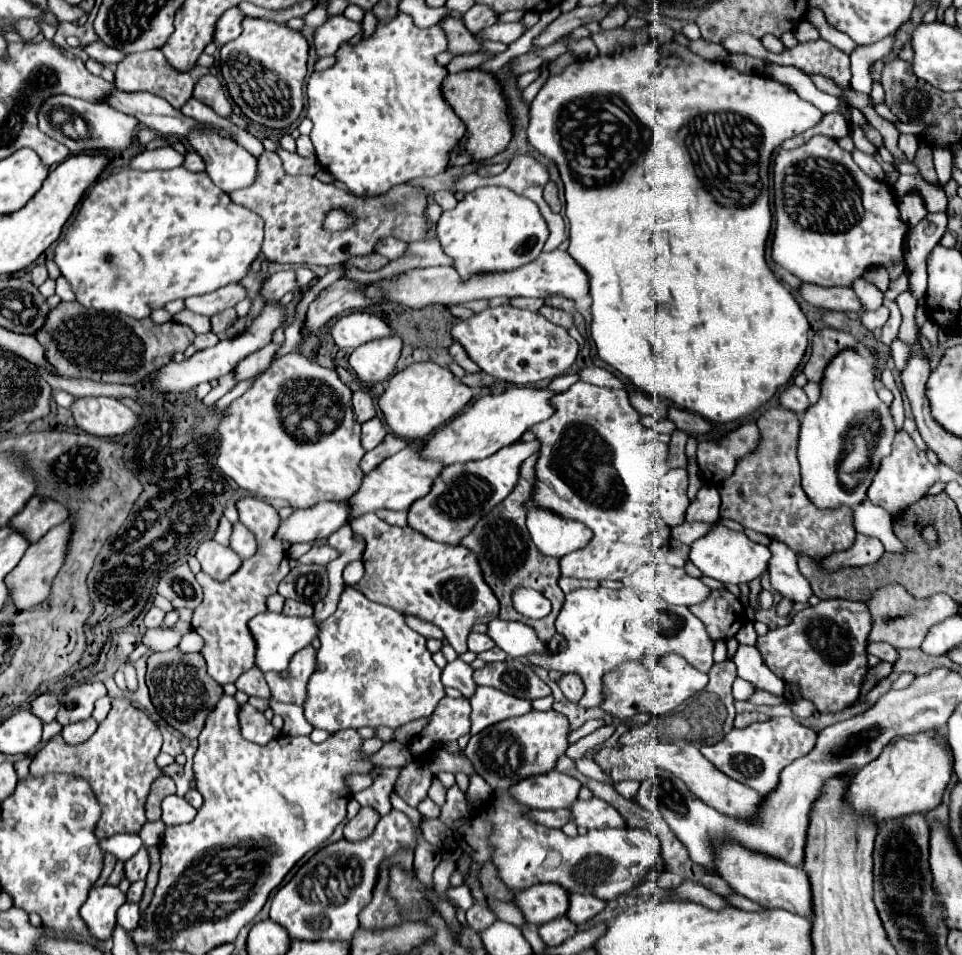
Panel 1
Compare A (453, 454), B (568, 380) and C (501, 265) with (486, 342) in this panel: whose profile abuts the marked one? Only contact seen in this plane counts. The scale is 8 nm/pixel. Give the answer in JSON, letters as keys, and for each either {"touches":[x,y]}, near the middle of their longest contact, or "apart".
{"A":{"touches":[517,385]},"B":{"touches":[560,375]},"C":"apart"}

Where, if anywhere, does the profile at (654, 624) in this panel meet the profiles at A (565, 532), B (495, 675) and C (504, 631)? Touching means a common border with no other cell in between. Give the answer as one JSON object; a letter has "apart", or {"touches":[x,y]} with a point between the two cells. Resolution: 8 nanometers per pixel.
{"A":"apart","B":{"touches":[528,663]},"C":{"touches":[535,652]}}

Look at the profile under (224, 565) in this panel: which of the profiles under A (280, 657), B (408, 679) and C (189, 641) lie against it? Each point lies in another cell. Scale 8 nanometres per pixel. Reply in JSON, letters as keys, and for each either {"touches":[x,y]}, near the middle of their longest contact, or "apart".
{"A":"apart","B":"apart","C":"apart"}

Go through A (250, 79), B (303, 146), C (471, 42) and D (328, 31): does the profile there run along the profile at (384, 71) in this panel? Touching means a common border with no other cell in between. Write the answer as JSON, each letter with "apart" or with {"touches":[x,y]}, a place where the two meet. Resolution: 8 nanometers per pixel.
{"A":{"touches":[304,94]},"B":{"touches":[312,145]},"C":{"touches":[445,35]},"D":{"touches":[340,46]}}

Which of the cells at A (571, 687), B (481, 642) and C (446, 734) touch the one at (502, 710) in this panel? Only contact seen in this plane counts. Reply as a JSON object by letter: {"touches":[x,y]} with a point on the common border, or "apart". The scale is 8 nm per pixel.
{"A":"apart","B":"apart","C":{"touches":[469,715]}}

